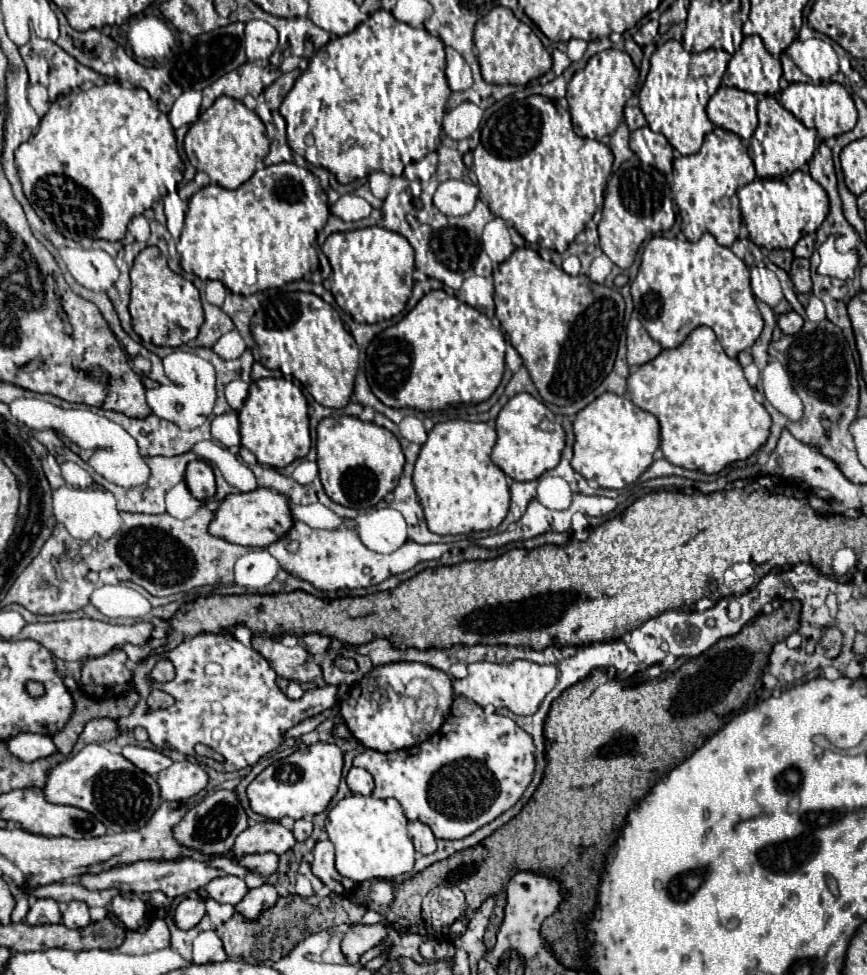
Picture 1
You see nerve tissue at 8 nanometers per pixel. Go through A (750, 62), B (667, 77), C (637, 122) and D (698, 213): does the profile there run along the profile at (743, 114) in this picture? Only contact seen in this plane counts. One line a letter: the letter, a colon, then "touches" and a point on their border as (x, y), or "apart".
A: touches (741, 89)
B: touches (706, 107)
C: apart
D: touches (733, 132)

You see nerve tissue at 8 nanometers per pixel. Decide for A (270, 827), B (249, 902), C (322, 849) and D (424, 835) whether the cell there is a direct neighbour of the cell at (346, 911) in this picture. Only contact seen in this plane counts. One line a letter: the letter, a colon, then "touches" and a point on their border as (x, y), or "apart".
A: apart
B: touches (259, 915)
C: touches (338, 894)
D: apart

